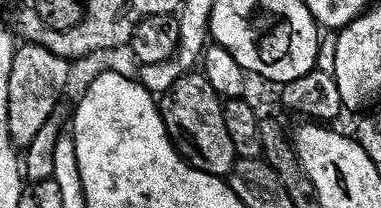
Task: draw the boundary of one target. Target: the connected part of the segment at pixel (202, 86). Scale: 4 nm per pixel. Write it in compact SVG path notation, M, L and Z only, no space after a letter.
M202 72L180 76L170 88L160 95L160 109L170 143L178 149L178 155L190 166L209 174L229 175L236 155L234 145L224 125L223 99L213 90L212 84Z

